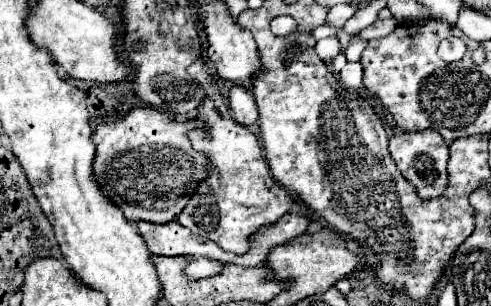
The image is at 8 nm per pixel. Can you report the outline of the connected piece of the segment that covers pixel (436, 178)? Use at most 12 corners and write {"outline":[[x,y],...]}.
{"outline":[[436,131],[394,135],[390,155],[422,199],[448,187]]}

